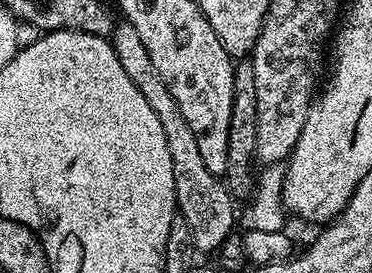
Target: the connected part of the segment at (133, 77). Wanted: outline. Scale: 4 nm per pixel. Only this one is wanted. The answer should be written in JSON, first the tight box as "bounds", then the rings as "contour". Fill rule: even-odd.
{"bounds":[114,23,238,253],"contour":[[[119,23],[114,31],[114,53],[120,58],[120,66],[133,83],[134,88],[140,90],[142,97],[147,99],[148,106],[156,113],[156,118],[163,127],[164,138],[167,139],[168,154],[172,157],[172,176],[175,205],[178,214],[187,222],[197,253],[215,253],[224,239],[233,235],[236,228],[238,212],[235,201],[228,191],[225,181],[208,170],[197,149],[196,138],[189,129],[184,114],[180,111],[179,103],[169,93],[164,80],[156,71],[152,58],[148,55],[140,34],[131,24]]]}

